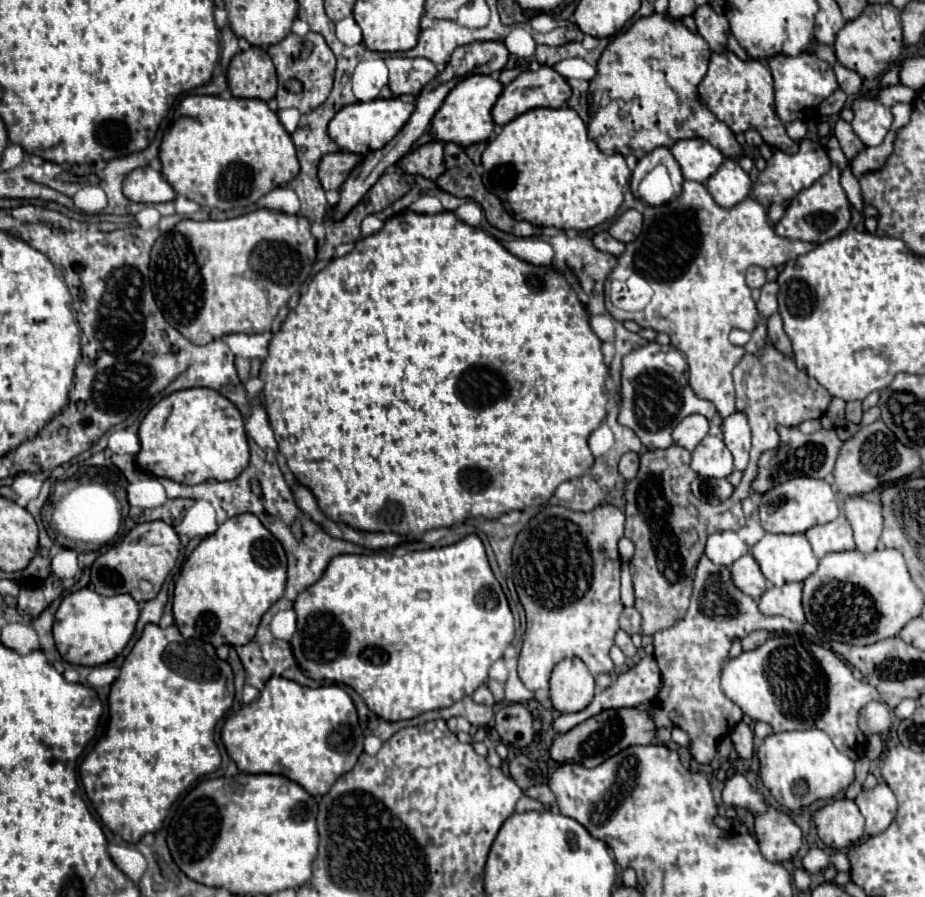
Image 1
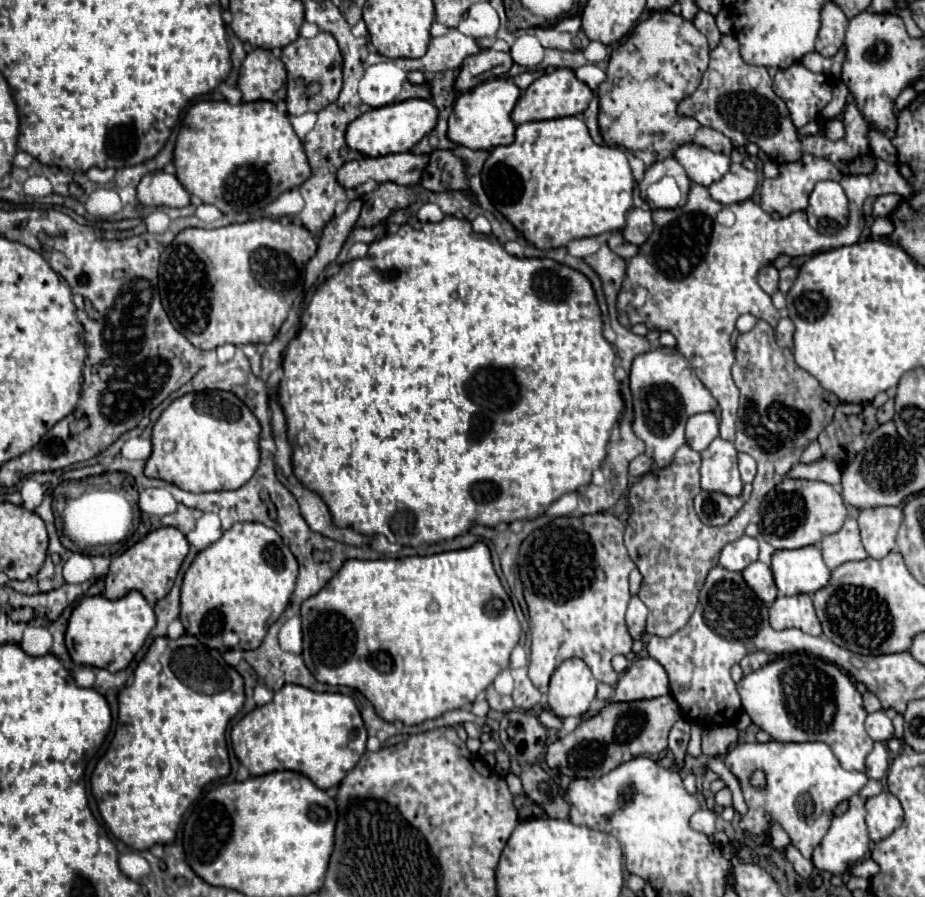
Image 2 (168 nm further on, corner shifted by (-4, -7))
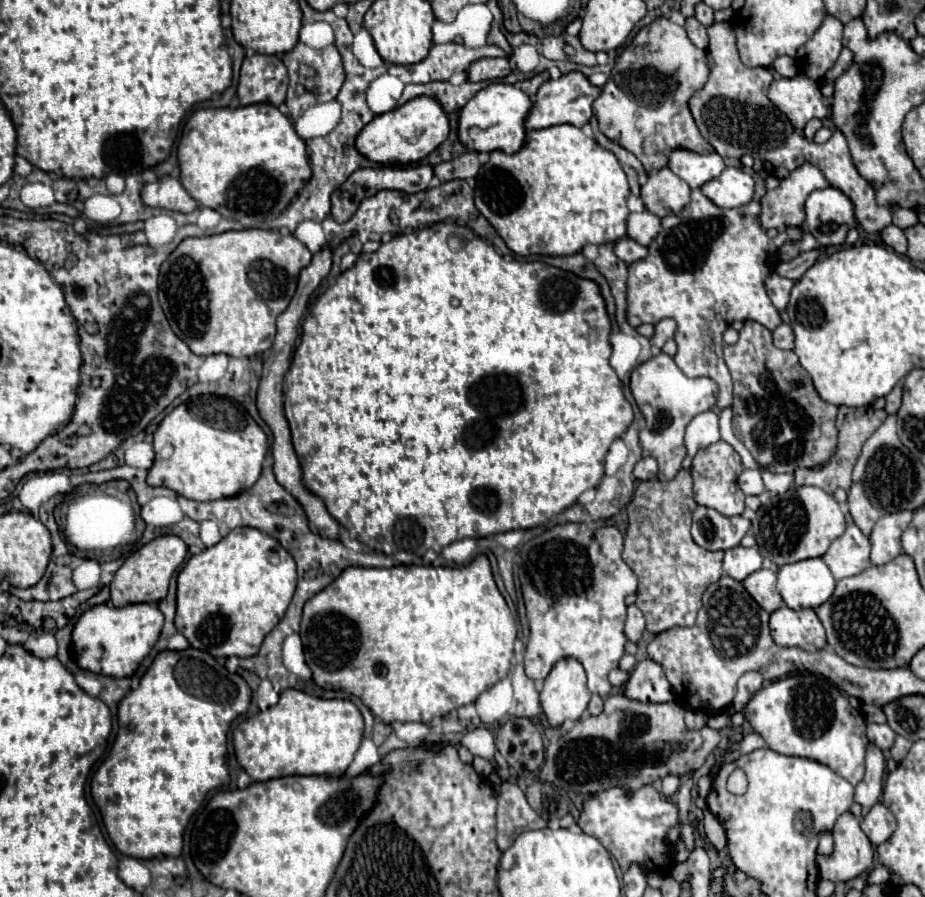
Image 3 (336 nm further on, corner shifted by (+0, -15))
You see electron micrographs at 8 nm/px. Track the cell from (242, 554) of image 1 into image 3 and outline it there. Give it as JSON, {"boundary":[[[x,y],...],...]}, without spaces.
{"boundary":[[[234,528],[216,546],[192,556],[178,574],[178,610],[176,628],[184,634],[192,648],[210,652],[214,658],[238,656],[250,658],[260,650],[264,636],[284,618],[284,612],[296,590],[296,562],[278,540],[258,528]]]}

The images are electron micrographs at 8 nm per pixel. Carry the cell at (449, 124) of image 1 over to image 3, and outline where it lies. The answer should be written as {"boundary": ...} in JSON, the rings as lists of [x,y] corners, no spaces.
{"boundary":[[[492,82],[470,98],[470,102],[460,110],[458,136],[460,142],[474,152],[518,152],[526,138],[524,120],[532,108],[530,96],[514,84]]]}

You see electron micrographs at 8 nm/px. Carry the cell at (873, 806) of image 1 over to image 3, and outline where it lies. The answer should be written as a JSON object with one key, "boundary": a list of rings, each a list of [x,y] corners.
{"boundary":[[[880,802],[872,806],[872,810],[862,818],[860,824],[862,824],[864,834],[870,838],[874,846],[886,842],[892,836],[892,832],[896,830],[894,814]]]}

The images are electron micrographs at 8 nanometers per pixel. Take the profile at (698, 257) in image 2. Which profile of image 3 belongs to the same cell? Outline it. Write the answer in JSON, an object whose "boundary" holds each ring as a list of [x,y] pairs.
{"boundary":[[[700,188],[692,190],[692,200],[690,200],[690,204],[688,204],[686,208],[682,208],[680,214],[670,214],[670,216],[662,218],[660,234],[658,234],[656,240],[648,246],[650,254],[648,254],[646,260],[652,262],[652,264],[658,268],[656,280],[640,282],[640,284],[638,284],[638,278],[632,274],[632,266],[630,266],[630,274],[628,274],[628,320],[630,320],[630,324],[632,324],[632,326],[640,326],[640,324],[644,324],[644,322],[656,324],[656,322],[660,322],[662,318],[672,318],[672,320],[676,320],[678,330],[676,330],[674,340],[676,340],[676,344],[678,344],[678,352],[676,352],[674,360],[676,360],[678,368],[680,368],[686,376],[690,376],[690,378],[696,378],[696,376],[710,376],[710,378],[714,378],[714,380],[718,382],[718,386],[720,386],[720,392],[718,392],[718,408],[730,406],[730,404],[732,404],[732,380],[730,380],[730,372],[728,372],[728,368],[726,368],[726,362],[724,362],[724,358],[722,358],[722,348],[724,348],[722,334],[724,334],[724,330],[726,330],[734,320],[756,320],[756,322],[760,322],[762,326],[766,326],[768,330],[774,330],[778,324],[782,324],[782,318],[780,318],[778,310],[772,306],[772,302],[770,302],[766,290],[762,290],[762,286],[764,286],[764,278],[762,278],[762,276],[766,276],[768,272],[774,270],[776,250],[778,250],[784,242],[788,242],[788,240],[798,240],[800,236],[802,236],[802,228],[788,228],[786,232],[780,232],[776,238],[768,238],[768,234],[766,234],[766,232],[762,230],[762,226],[760,226],[760,202],[756,202],[756,200],[752,200],[750,204],[744,204],[742,208],[728,208],[728,210],[724,210],[724,208],[718,208],[710,198],[706,198]]]}

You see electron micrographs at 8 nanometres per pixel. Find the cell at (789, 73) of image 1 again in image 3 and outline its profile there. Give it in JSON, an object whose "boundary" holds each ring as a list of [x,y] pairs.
{"boundary":[[[800,74],[796,78],[776,78],[770,84],[768,98],[788,116],[792,126],[802,132],[812,118],[824,118],[826,106],[814,80]]]}

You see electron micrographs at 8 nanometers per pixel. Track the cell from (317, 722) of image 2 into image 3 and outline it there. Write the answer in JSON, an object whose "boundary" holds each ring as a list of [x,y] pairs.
{"boundary":[[[288,688],[276,706],[244,720],[232,734],[236,758],[254,782],[282,776],[342,776],[360,746],[364,718],[350,700],[324,700]]]}

